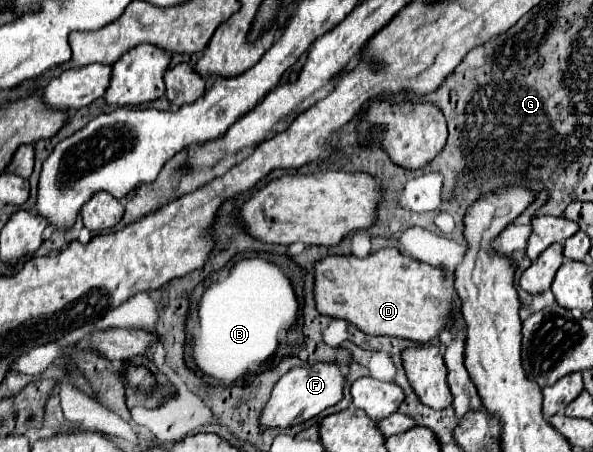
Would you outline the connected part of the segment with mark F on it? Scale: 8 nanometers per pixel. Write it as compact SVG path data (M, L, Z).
M319 361L315 365L301 365L287 371L275 385L269 403L263 409L261 425L265 427L289 427L295 423L303 423L315 415L319 415L323 409L335 405L343 399L343 387L345 387L347 373L341 369L339 363L325 363Z

